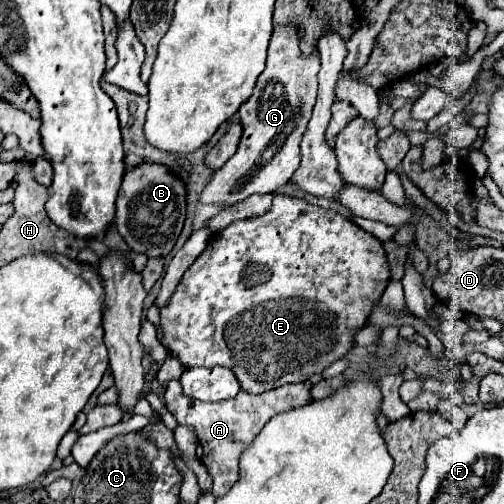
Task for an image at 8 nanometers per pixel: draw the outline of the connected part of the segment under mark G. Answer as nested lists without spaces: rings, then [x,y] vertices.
[[[294,22],[274,26],[274,34],[268,46],[266,70],[260,74],[252,96],[240,106],[238,116],[244,126],[238,152],[214,172],[210,184],[204,188],[194,228],[206,226],[206,222],[222,208],[232,206],[252,194],[276,192],[286,184],[300,166],[300,138],[312,116],[316,104],[316,74],[320,70],[320,56],[314,50],[310,56],[300,52],[300,30]]]

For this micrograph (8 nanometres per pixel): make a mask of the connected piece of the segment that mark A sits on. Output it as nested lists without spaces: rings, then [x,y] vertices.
[[[170,380],[166,384],[166,394],[164,394],[164,402],[166,408],[172,412],[172,416],[178,420],[178,424],[182,426],[190,426],[196,430],[198,442],[204,448],[204,456],[202,456],[202,464],[208,468],[214,484],[212,484],[212,494],[214,496],[224,496],[236,482],[238,478],[238,462],[240,462],[240,454],[252,444],[252,440],[260,434],[260,430],[264,428],[264,424],[278,412],[290,410],[290,408],[298,408],[308,404],[310,398],[310,384],[308,382],[300,382],[300,384],[286,384],[280,388],[274,388],[270,392],[264,394],[250,394],[250,392],[238,392],[236,398],[224,400],[224,402],[216,402],[216,404],[208,404],[208,402],[200,402],[194,398],[188,398],[182,392],[182,386],[178,380]]]

